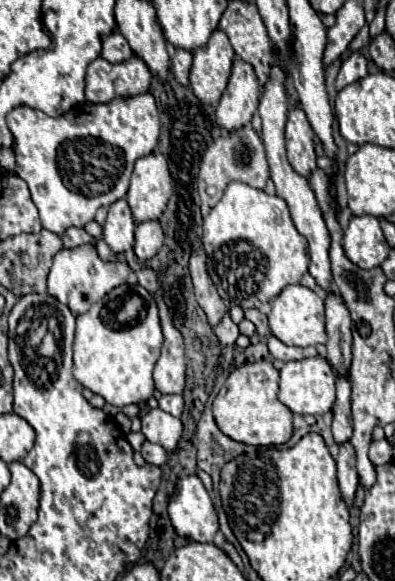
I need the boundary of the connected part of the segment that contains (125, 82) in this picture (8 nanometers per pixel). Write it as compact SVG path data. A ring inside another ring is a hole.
M138 57L114 65L106 59L96 59L86 71L86 101L110 103L116 97L134 97L148 93L152 75Z

